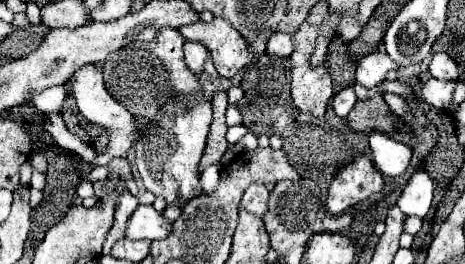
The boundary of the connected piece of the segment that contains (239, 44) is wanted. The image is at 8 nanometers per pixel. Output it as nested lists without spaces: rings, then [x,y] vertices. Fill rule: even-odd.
[[[214,17],[212,23],[196,21],[180,27],[180,31],[186,41],[202,41],[206,45],[220,77],[232,79],[254,59],[248,41],[222,17]]]

